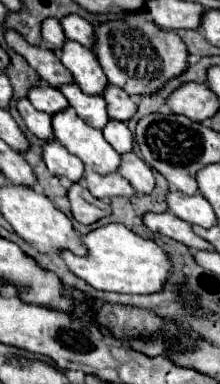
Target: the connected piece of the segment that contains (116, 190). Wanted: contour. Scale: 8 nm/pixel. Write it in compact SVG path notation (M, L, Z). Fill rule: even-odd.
M86 170L84 182L94 198L106 200L106 198L114 198L114 196L128 196L128 198L136 196L136 190L130 186L130 182L116 172L108 174L108 176L100 176L92 170Z

